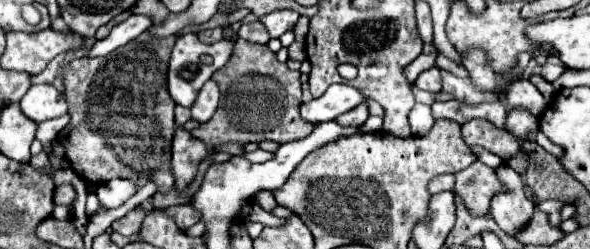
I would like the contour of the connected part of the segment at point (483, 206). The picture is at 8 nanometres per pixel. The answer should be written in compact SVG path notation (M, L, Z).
M480 160L456 172L454 176L456 184L452 192L460 196L462 204L470 210L472 216L486 216L492 196L496 196L498 192L506 192L506 186L498 180L496 170L482 164Z

